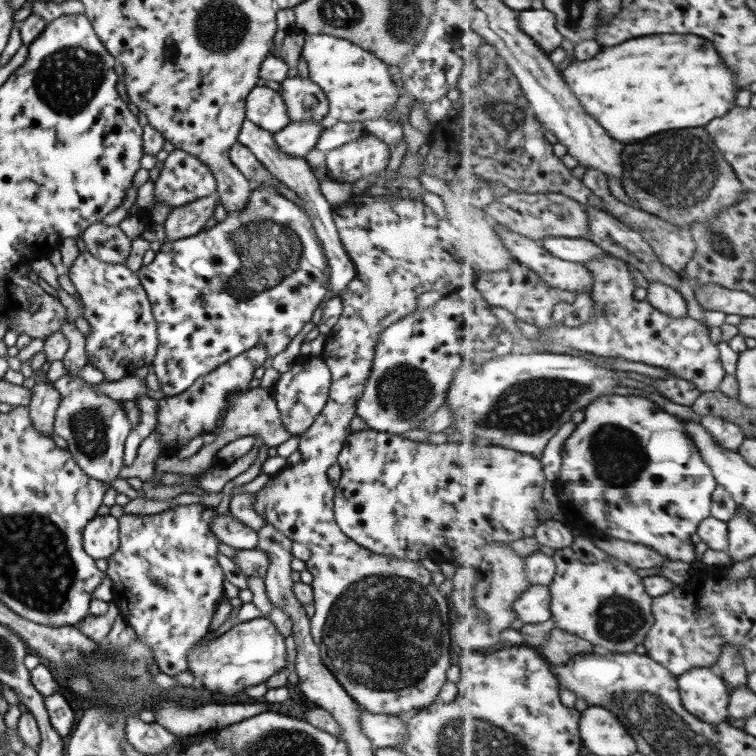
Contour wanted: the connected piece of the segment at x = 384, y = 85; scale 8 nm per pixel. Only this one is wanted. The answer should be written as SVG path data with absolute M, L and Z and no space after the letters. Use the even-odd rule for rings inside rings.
M305 34L301 54L308 65L309 79L326 93L329 100L324 126L334 126L338 122L362 123L379 118L388 120L388 114L394 110L400 96L400 83L394 69L383 60L351 41L326 34Z

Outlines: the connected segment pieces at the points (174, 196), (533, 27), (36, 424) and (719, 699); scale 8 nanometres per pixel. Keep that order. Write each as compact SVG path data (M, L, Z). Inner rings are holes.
M174 149L164 160L160 175L154 182L154 202L163 202L174 209L190 204L199 198L210 196L215 191L216 181L211 168L188 152Z
M524 10L520 15L520 23L526 33L548 54L564 44L566 38L558 28L557 15L552 10Z
M35 383L29 404L29 417L33 427L42 435L51 437L56 411L61 401L61 394L53 383Z
M708 667L693 668L679 677L679 683L690 712L712 724L728 721L732 688L723 676Z

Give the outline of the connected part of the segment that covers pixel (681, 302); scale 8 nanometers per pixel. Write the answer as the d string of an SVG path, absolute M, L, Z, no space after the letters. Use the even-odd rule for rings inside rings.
M654 281L649 286L647 298L656 308L676 318L684 318L690 315L689 302L683 292L676 287L662 281Z

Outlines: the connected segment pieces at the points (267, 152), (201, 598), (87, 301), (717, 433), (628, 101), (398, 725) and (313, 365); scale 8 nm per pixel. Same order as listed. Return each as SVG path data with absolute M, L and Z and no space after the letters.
M245 120L242 124L237 141L244 146L247 146L255 155L256 158L267 168L270 174L277 178L282 183L286 184L290 190L299 196L304 204L304 210L308 213L313 224L318 240L322 243L322 248L328 260L329 268L329 285L336 293L334 297L340 297L348 286L348 283L356 276L356 269L348 252L344 250L339 230L335 225L331 204L324 198L319 187L319 180L311 166L305 158L296 158L291 154L282 152L274 142L273 134L264 130L262 127L256 126L250 120Z
M199 503L190 504L190 506L177 506L171 514L159 515L158 518L152 515L140 515L136 518L121 519L119 522L120 544L118 550L107 559L108 568L105 572L112 579L112 593L114 594L111 602L116 604L123 619L132 626L134 632L136 632L137 640L141 640L149 645L149 649L153 652L159 669L168 676L174 677L175 675L188 670L187 654L196 643L203 640L206 634L212 630L210 625L216 602L222 600L222 596L226 596L223 586L225 579L224 573L216 560L216 556L220 553L218 551L218 543L220 542L216 539L216 535L210 531L210 524L212 524L214 516L216 516L214 510L210 510L210 508Z
M88 252L80 253L67 273L77 288L77 293L83 303L82 319L84 318L89 322L91 331L83 332L84 336L89 336L85 337L87 358L89 360L89 356L94 355L99 360L96 366L92 366L104 373L106 381L114 382L129 376L137 368L150 365L159 345L157 324L153 317L153 310L147 292L140 284L137 273L128 269L124 263L110 264L109 262L102 262L92 257Z
M719 416L699 417L702 424L714 435L720 448L726 448L734 452L741 452L743 444L747 442L747 433L743 425L733 423Z
M656 34L636 38L628 44L620 44L620 48L606 48L592 60L578 60L566 68L564 74L576 96L584 100L584 108L608 128L610 136L624 144L634 144L634 140L648 138L650 134L656 136L658 132L672 128L706 126L714 118L722 118L737 107L736 98L741 90L735 72L720 55L715 42L697 35Z
M364 711L360 715L362 734L371 741L374 748L396 747L404 741L408 730L404 718L397 715L374 714Z
M322 357L301 358L290 371L281 374L279 381L272 387L272 395L281 414L281 423L291 435L299 436L312 426L328 400L330 385L330 368Z

